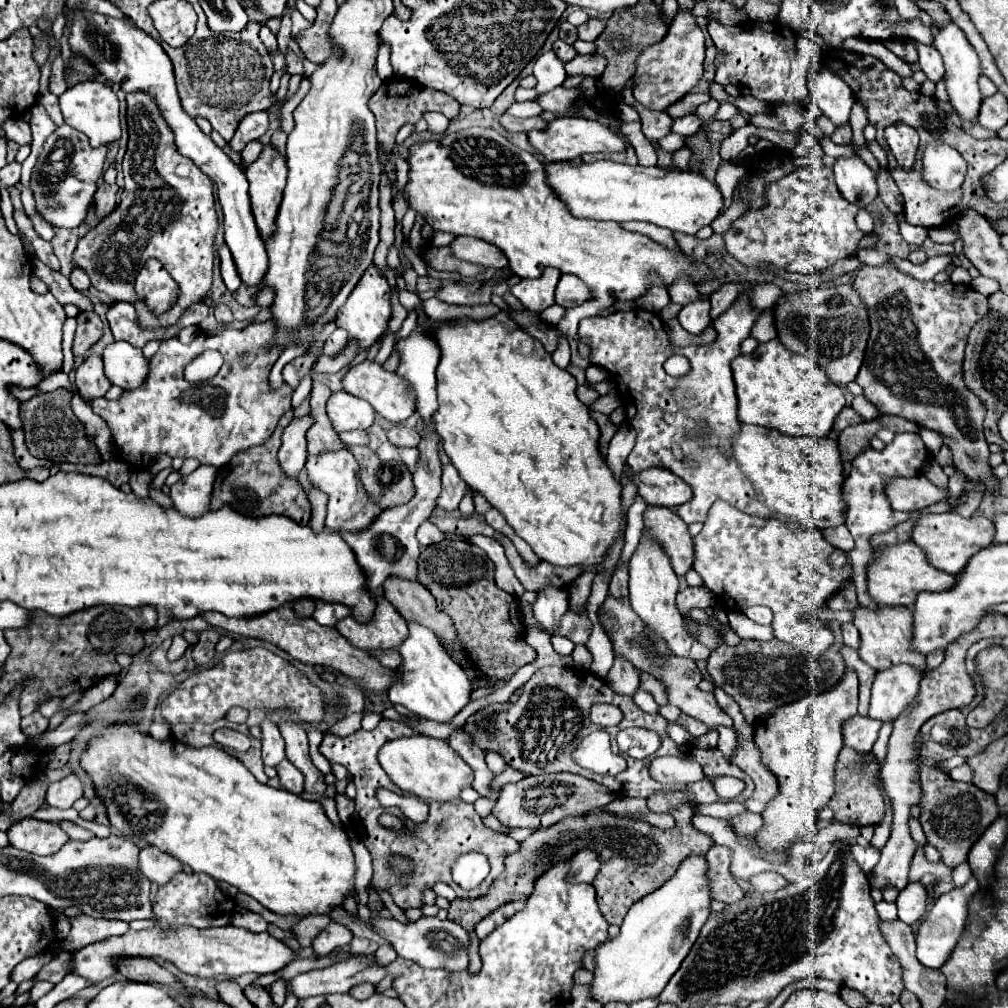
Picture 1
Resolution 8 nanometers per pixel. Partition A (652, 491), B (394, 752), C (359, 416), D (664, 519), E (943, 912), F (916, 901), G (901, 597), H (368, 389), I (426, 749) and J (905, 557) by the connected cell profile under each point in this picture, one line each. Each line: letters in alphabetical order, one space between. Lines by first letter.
A
B I
C
D
E
F
G J
H

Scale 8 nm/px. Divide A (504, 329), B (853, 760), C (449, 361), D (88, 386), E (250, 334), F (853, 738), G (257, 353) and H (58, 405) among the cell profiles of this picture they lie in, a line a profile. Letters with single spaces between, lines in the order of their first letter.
A C
B
D
E G
F
H

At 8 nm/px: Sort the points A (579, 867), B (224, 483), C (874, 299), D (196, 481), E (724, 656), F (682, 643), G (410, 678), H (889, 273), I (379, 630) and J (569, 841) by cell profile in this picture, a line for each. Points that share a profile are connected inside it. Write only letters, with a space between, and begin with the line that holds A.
A
B
C H
D
E
F
G
I
J

